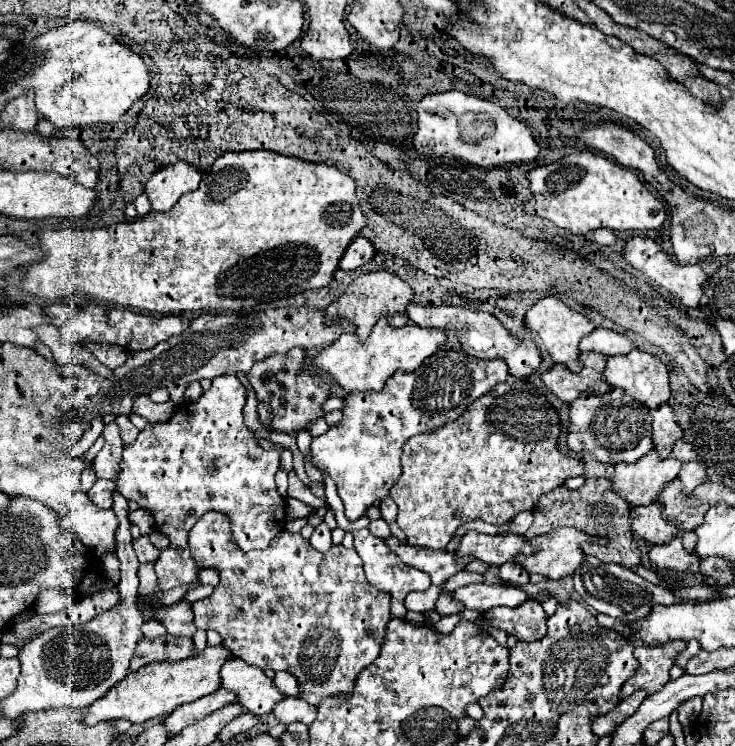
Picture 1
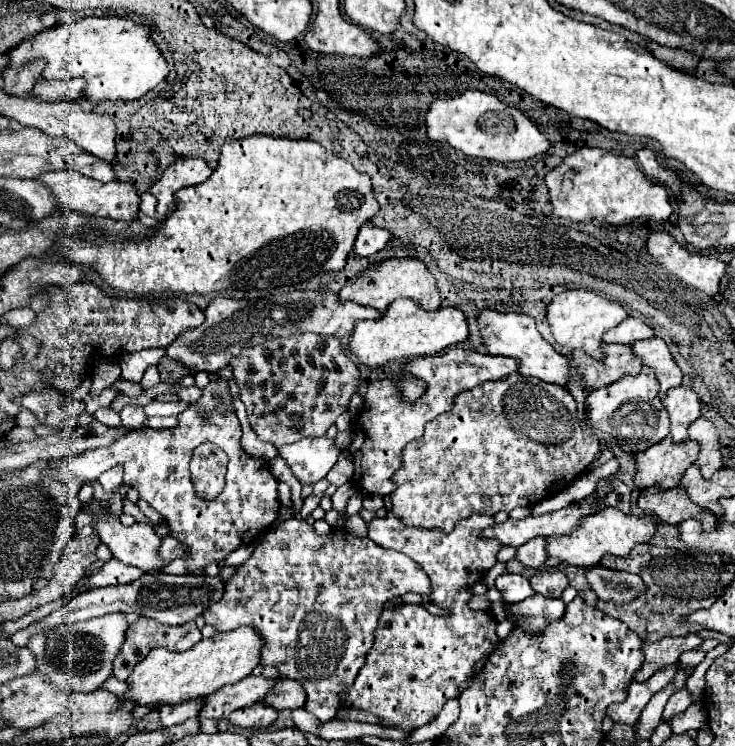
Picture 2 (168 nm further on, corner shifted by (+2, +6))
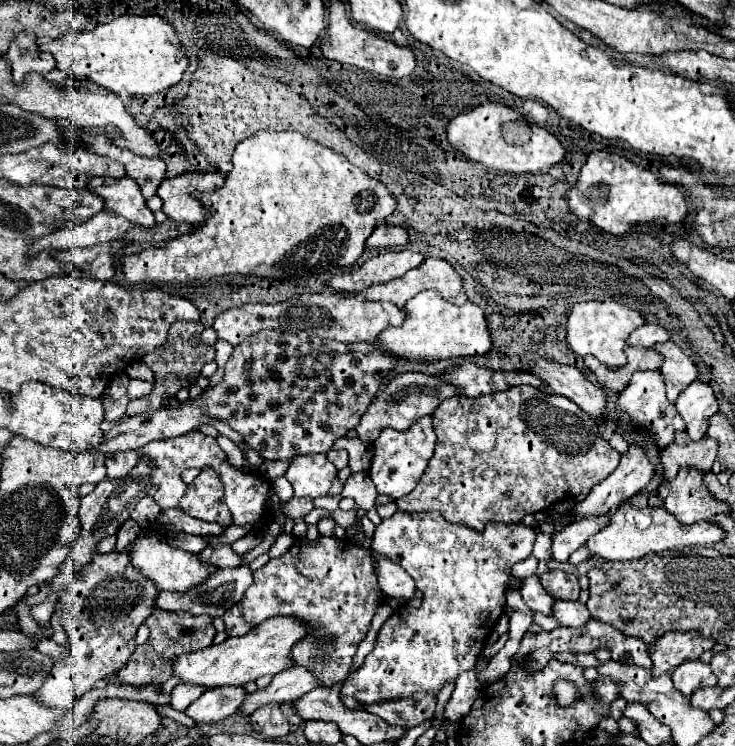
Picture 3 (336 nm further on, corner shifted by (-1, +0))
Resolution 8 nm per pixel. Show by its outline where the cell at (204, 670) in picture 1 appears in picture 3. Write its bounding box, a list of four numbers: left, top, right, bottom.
[173,616,309,688]

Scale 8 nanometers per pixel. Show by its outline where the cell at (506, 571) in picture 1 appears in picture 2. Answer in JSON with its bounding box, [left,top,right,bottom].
[518,536,548,570]

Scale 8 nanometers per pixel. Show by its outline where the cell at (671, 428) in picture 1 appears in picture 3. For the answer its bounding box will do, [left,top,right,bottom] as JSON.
[675,380,719,440]

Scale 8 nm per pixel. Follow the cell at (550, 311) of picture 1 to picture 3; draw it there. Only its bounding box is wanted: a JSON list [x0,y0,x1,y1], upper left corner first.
[567,300,645,368]

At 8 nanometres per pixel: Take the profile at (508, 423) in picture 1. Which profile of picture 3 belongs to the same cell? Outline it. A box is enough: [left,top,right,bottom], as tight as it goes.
[395,386,619,530]

